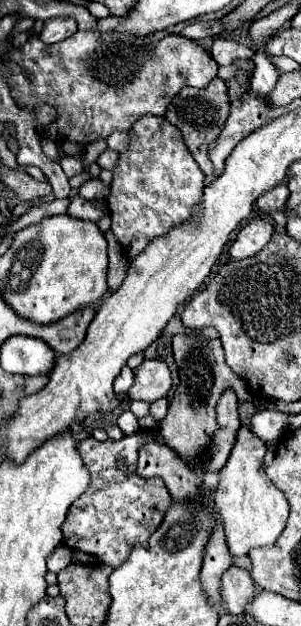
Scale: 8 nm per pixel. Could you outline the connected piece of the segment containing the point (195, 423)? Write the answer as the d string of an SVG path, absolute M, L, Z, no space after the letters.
M178 333L172 337L172 351L174 351L174 359L178 365L180 383L178 383L174 399L170 403L168 415L160 423L158 431L162 433L166 445L170 445L190 465L190 469L198 473L198 467L194 463L196 463L200 451L204 447L208 447L212 431L218 427L216 425L216 403L218 403L220 395L226 389L234 389L238 399L250 399L252 393L248 391L246 385L242 385L244 381L238 379L226 365L224 353L222 353L222 343L218 339L206 339L202 335Z

